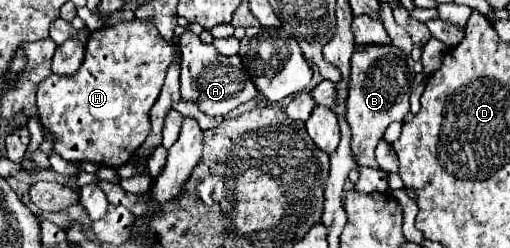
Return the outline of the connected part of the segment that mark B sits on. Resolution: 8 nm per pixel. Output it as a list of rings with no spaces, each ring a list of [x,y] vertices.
[[[365,47],[351,57],[351,87],[347,97],[347,123],[351,127],[351,151],[359,167],[379,169],[375,161],[375,147],[383,131],[393,121],[403,121],[409,113],[409,95],[415,71],[413,59],[405,57],[397,47]]]

